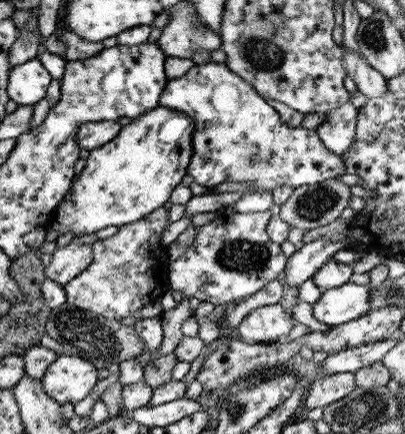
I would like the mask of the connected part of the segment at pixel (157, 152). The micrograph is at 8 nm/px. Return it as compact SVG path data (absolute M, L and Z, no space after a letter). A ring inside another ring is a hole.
M156 107L120 127L116 138L89 152L84 169L72 179L70 189L56 206L48 229L62 236L72 233L73 239L82 234L96 234L104 227L120 227L142 219L157 207L163 206L170 192L184 175L192 157L192 129L194 123L184 114L166 107Z

